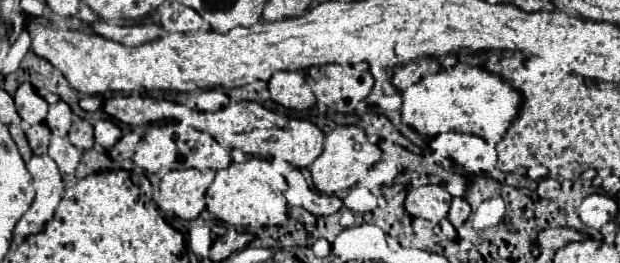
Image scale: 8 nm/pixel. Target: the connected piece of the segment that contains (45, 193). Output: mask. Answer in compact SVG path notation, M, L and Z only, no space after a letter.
M48 155L32 157L28 161L28 171L32 173L32 183L36 193L30 209L16 225L16 233L22 237L38 233L46 225L46 221L56 211L64 193L62 173Z

